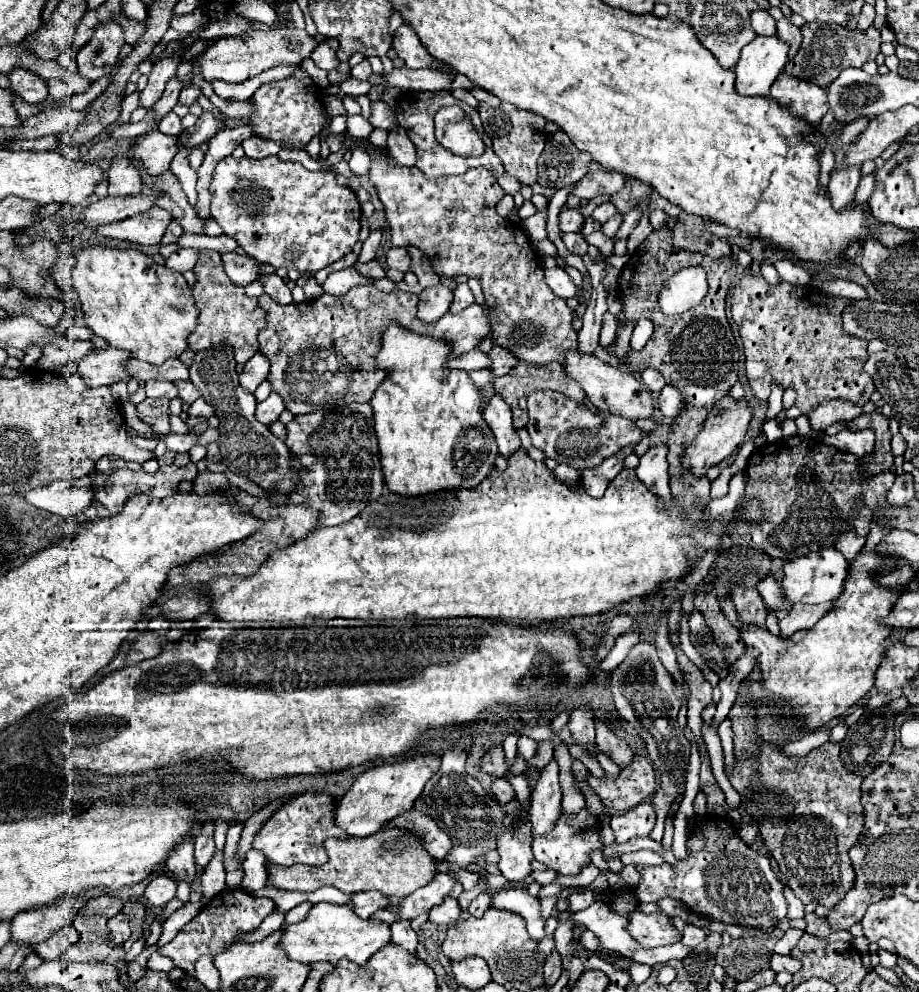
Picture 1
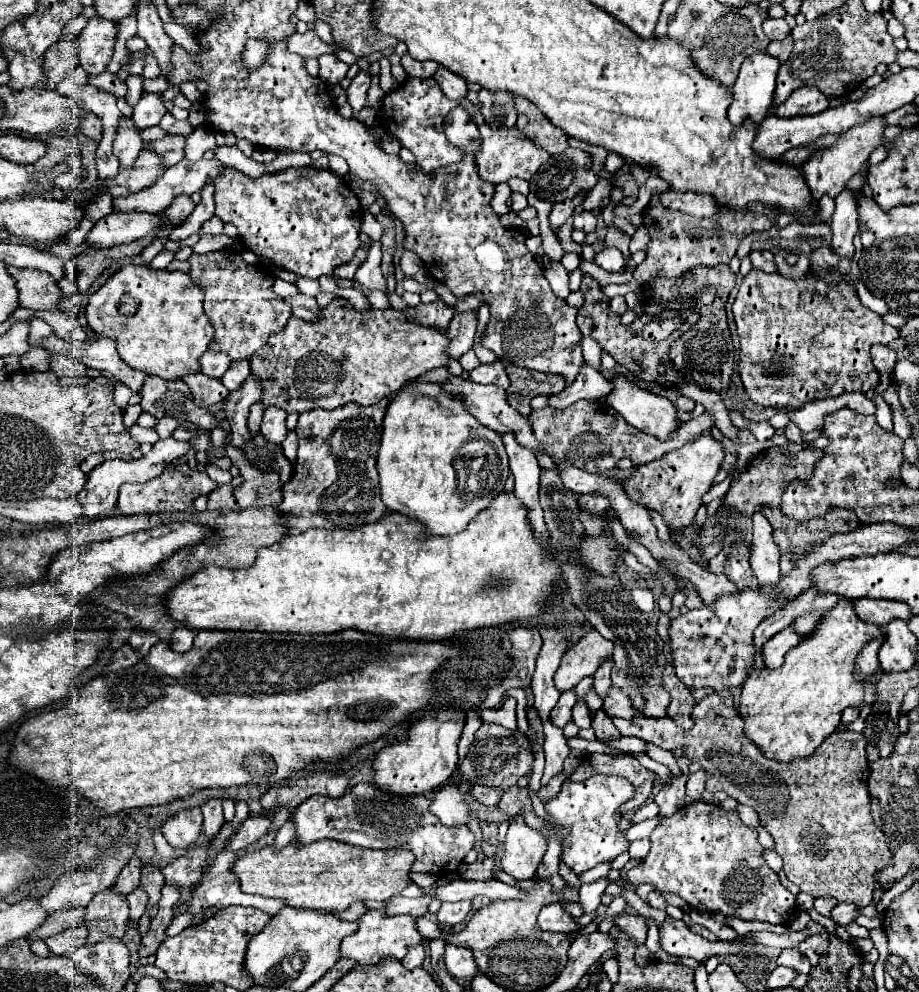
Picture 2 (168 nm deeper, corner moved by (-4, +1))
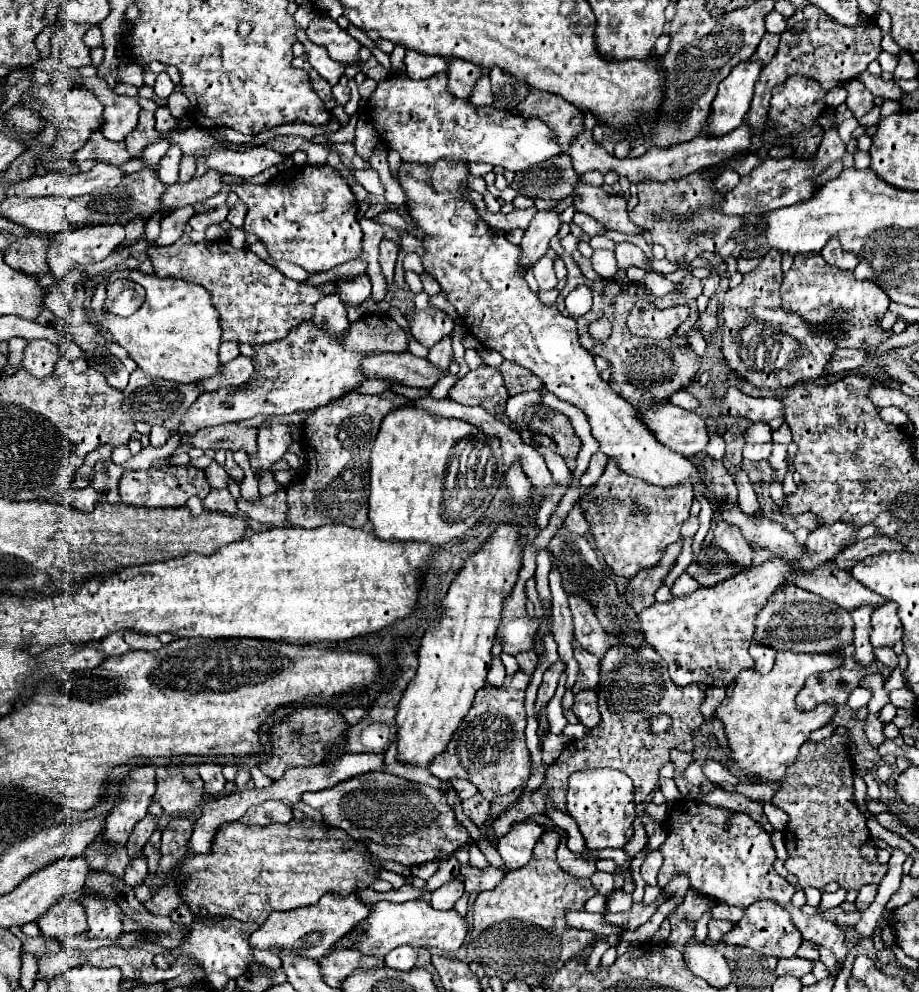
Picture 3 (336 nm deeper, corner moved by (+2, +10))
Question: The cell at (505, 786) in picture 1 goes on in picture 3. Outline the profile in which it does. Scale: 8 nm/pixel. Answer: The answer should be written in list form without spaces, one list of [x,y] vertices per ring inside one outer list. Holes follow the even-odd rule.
[[[454,778],[454,780],[452,780],[452,786],[454,786],[454,790],[458,792],[458,796],[460,796],[462,800],[468,800],[468,798],[472,798],[474,794],[478,794],[478,788],[476,788],[472,782],[468,782],[468,780],[458,780],[458,778]]]

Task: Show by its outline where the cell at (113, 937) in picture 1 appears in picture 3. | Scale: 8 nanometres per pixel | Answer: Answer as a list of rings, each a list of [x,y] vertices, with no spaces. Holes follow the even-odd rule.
[[[140,856],[128,864],[124,884],[130,888],[136,888],[138,884],[144,884],[144,880],[146,880],[146,860],[144,856]]]

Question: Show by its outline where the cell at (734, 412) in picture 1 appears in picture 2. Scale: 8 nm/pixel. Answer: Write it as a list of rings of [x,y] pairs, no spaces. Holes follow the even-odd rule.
[[[700,435],[698,441],[686,443],[684,447],[666,453],[662,459],[636,467],[630,477],[622,481],[622,487],[634,503],[646,507],[648,511],[660,513],[670,533],[674,531],[676,541],[680,541],[682,531],[694,521],[704,493],[708,493],[708,489],[712,487],[712,479],[716,477],[722,459],[722,443],[712,439],[710,435]]]

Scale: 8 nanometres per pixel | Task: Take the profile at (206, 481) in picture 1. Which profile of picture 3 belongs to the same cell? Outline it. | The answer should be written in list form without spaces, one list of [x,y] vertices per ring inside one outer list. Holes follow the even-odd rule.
[[[212,488],[210,494],[204,498],[204,508],[212,512],[226,512],[226,514],[238,514],[236,502],[232,500],[228,488]]]

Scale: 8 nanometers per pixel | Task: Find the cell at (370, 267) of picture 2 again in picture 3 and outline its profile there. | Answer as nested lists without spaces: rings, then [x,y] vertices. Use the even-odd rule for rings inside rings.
[[[358,274],[352,280],[342,280],[342,282],[338,282],[336,288],[338,288],[338,296],[348,306],[362,304],[372,292],[372,284],[366,274]]]

